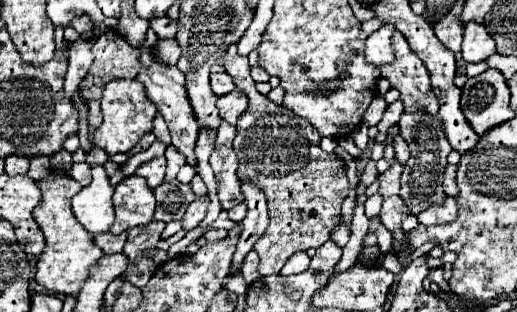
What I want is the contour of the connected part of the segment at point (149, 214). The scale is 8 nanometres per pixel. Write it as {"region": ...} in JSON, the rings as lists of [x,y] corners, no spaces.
{"region":[[[129,176],[115,186],[113,206],[115,222],[109,232],[119,234],[135,226],[145,226],[153,220],[155,196],[143,178]]]}

